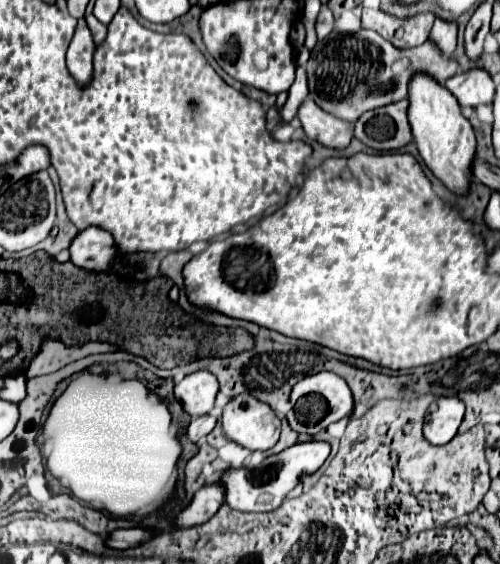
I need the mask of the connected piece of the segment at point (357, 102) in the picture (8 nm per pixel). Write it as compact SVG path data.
M436 17L434 27L430 31L432 41L428 39L426 43L414 49L398 49L370 29L360 29L356 33L332 31L326 39L316 43L306 63L310 99L320 109L338 119L356 121L364 111L406 99L408 81L416 71L426 71L440 83L458 73L460 71L458 61L444 55L454 53L456 37L458 37L458 23L440 17Z

